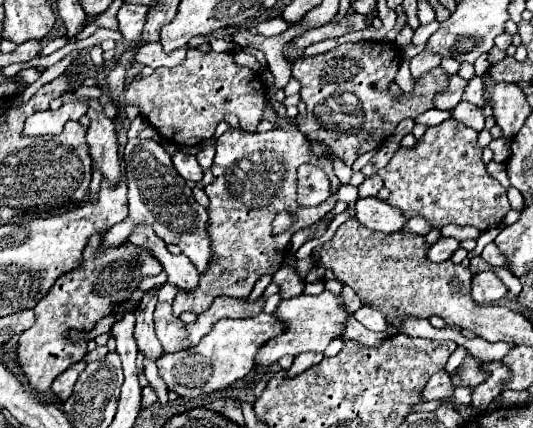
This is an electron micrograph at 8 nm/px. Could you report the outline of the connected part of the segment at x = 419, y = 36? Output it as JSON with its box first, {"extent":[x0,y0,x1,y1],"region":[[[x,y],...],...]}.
{"extent":[412,21,440,45],"region":[[[433,21],[425,26],[420,26],[417,30],[415,30],[414,35],[412,37],[412,44],[421,45],[426,43],[428,38],[435,33],[440,27],[440,23],[437,21]]]}

